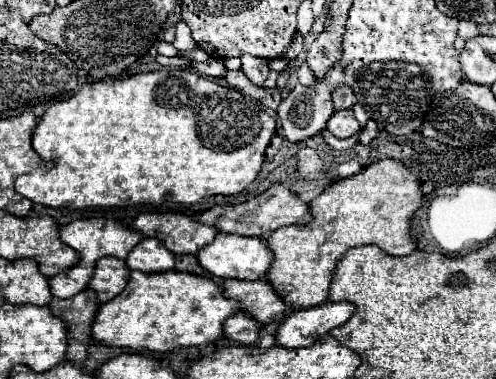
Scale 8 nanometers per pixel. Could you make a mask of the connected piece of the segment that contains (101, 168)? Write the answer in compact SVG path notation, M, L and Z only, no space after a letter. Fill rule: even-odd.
M174 68L174 70L158 70L158 72L144 72L134 74L126 80L106 78L102 82L86 82L82 88L70 96L68 100L52 104L44 116L40 118L34 134L32 134L32 146L40 154L42 160L52 160L52 170L34 170L28 174L22 174L16 178L16 192L34 204L50 206L50 208L68 208L68 210L82 210L82 208L110 208L110 206L130 206L130 204L162 204L162 202L178 202L178 204L194 204L202 200L204 196L232 196L242 192L260 172L260 166L264 162L264 150L270 144L272 134L276 132L276 120L270 116L266 106L262 106L258 100L240 94L234 88L224 86L222 82L208 80L206 76L186 70L186 68Z

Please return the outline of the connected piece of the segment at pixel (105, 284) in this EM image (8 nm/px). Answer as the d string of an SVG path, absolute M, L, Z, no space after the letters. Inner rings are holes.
M104 256L98 260L94 278L90 280L88 288L92 288L98 294L100 302L108 302L124 290L128 280L130 280L130 270L126 262L114 256Z

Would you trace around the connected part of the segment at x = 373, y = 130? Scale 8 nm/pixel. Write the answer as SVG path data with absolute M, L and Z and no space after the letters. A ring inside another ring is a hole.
M368 120L366 126L360 130L360 142L362 142L362 144L368 144L372 138L376 138L376 134L378 134L378 126L376 126L376 122Z

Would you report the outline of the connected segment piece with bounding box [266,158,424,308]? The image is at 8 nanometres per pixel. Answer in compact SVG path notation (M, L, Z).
M394 158L374 162L366 166L360 174L334 182L318 198L314 198L310 202L312 222L304 226L282 226L270 234L268 244L274 250L274 266L266 274L266 280L282 296L282 300L286 304L292 304L294 308L320 306L328 302L328 290L334 278L336 264L350 248L376 244L384 252L392 252L396 256L412 254L418 248L416 240L412 238L412 218L420 206L424 206L424 194L420 190L420 180L414 178L410 170L406 170L404 162L398 162Z

